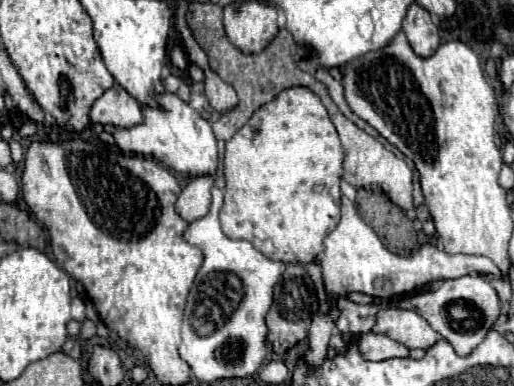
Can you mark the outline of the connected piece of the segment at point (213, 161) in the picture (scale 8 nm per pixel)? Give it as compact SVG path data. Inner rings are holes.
M161 92L157 100L157 106L141 106L141 124L133 128L117 128L113 132L117 146L123 152L151 156L183 176L213 176L217 170L217 140L211 130L211 124L201 118L201 114L191 110L187 102L183 102L171 92Z

